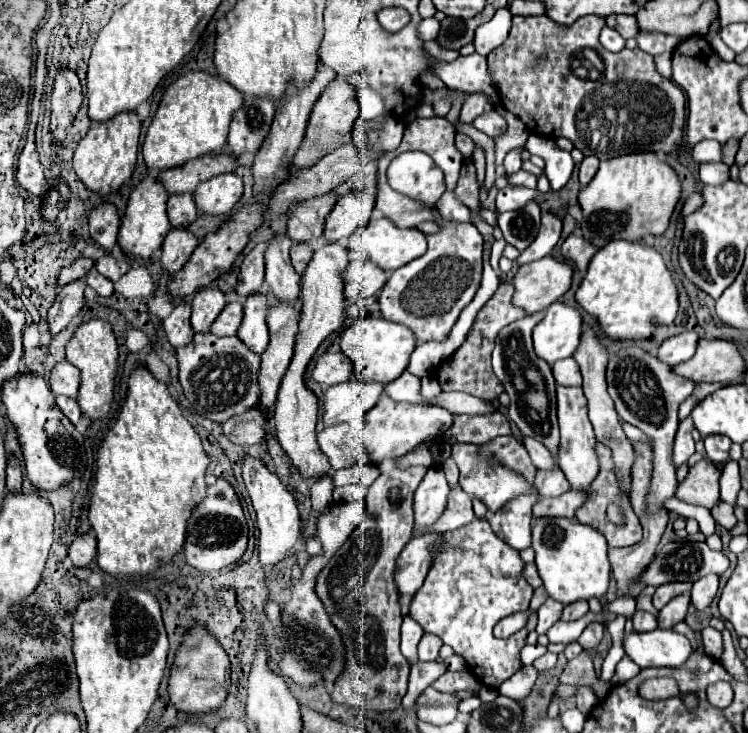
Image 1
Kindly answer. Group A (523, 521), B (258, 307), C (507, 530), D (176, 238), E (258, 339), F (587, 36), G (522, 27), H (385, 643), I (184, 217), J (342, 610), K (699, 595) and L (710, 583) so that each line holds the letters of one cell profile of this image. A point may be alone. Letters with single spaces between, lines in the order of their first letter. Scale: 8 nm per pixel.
A C
B E
D
F G
H J
I
K L

